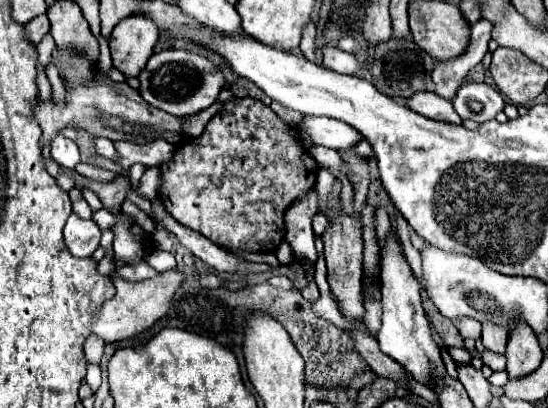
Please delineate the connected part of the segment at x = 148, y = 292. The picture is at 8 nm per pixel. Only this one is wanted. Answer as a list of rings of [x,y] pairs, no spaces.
[[[169,270],[169,272],[163,272],[159,278],[145,280],[145,282],[127,282],[127,280],[119,278],[115,272],[111,272],[109,278],[115,284],[117,294],[115,294],[115,298],[107,300],[101,306],[101,310],[95,314],[95,320],[91,324],[91,334],[101,338],[105,344],[133,338],[133,336],[141,334],[143,330],[147,330],[149,326],[153,326],[159,318],[163,318],[169,310],[171,296],[181,286],[183,274],[179,270]]]

